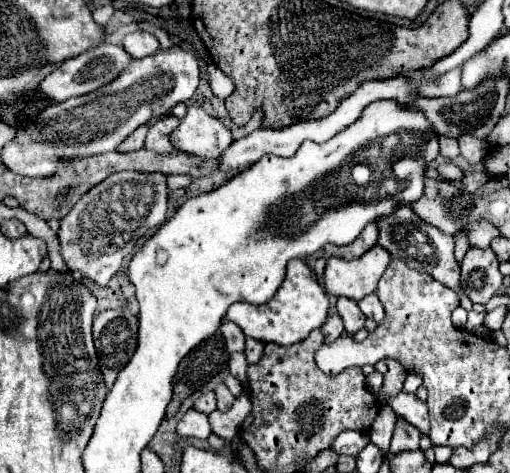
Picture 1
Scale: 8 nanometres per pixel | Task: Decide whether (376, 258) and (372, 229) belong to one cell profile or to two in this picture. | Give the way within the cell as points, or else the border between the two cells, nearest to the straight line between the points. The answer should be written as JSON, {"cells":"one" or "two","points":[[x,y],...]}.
{"cells":"two","points":[[326,258],[336,257],[349,261],[356,260],[356,258],[360,258],[368,250],[378,245]]}

